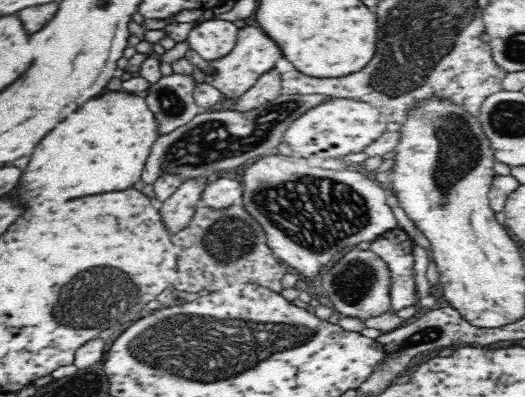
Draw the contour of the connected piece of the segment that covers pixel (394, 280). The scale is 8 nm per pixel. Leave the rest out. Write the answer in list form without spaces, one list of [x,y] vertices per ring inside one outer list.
[[[399,226],[370,244],[369,250],[382,258],[390,271],[391,308],[394,311],[419,306],[420,295],[414,278],[414,246],[413,238]]]

